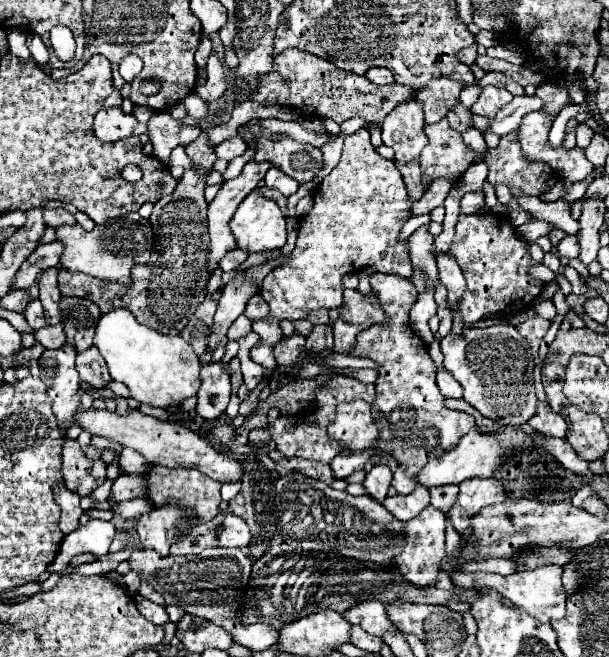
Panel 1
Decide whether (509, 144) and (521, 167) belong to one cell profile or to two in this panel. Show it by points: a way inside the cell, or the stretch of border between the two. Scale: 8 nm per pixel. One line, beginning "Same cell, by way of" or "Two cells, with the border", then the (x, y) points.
Same cell, by way of (513, 156)

